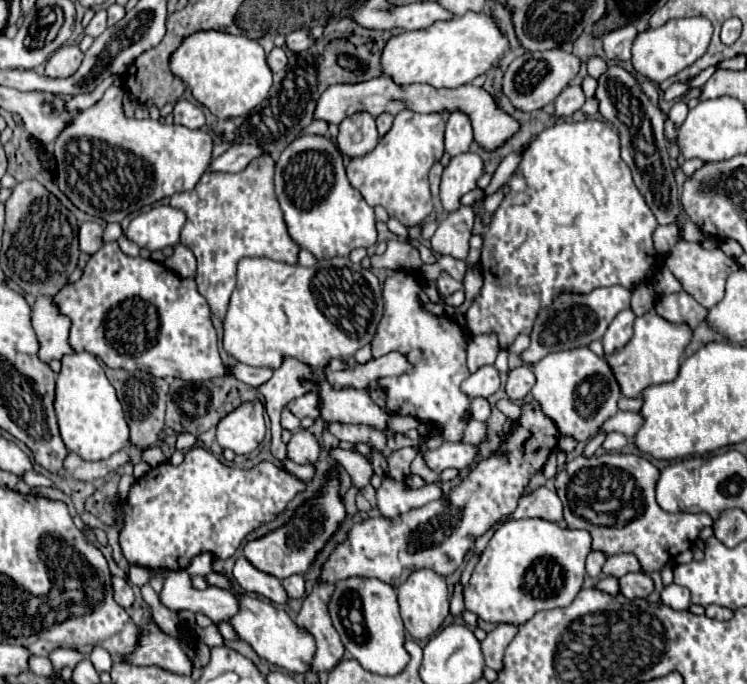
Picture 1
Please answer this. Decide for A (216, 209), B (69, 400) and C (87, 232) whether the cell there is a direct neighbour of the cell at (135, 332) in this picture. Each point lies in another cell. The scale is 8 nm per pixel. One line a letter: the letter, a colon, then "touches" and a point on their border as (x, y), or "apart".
A: touches (203, 296)
B: touches (89, 353)
C: touches (98, 250)

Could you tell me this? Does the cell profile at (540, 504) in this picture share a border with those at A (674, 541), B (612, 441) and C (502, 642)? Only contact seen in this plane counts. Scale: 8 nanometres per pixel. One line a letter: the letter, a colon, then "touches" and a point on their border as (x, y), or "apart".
A: touches (559, 500)
B: apart
C: apart

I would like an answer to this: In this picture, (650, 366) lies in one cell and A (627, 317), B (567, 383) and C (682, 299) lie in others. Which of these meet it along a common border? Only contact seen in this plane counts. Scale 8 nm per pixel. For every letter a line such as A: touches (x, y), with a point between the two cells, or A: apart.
A: touches (627, 341)
B: touches (613, 374)
C: touches (672, 322)

